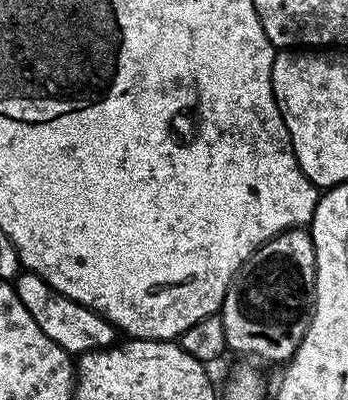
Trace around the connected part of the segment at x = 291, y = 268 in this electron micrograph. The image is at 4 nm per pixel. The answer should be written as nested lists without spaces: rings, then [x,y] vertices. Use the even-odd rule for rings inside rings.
[[[305,228],[286,229],[265,241],[244,262],[222,300],[220,316],[227,350],[263,366],[289,362],[310,326],[315,279],[316,251]]]

